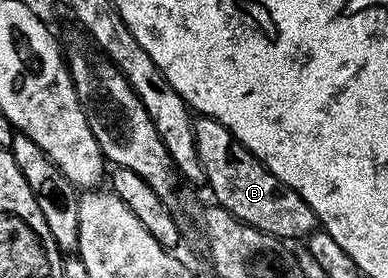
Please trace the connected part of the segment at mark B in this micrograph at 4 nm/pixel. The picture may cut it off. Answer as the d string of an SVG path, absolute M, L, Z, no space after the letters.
M196 118L195 140L206 186L211 186L214 202L233 218L284 241L306 240L316 230L317 220L311 206L293 188L282 183L225 125L216 119Z

